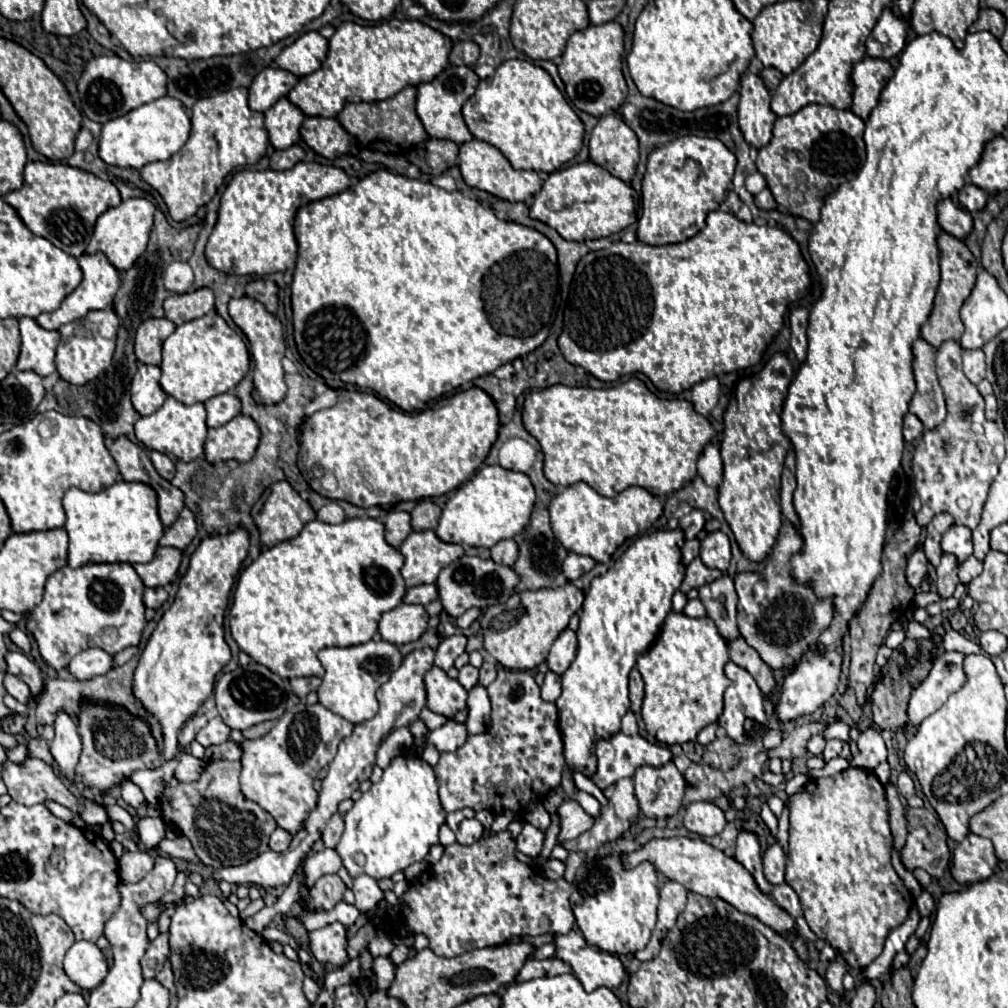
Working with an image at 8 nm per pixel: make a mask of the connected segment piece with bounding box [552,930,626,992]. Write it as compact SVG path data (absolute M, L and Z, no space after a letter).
M580 932L556 934L552 942L556 946L554 958L564 960L572 968L586 992L592 992L598 984L606 988L618 988L622 984L626 972L618 956L590 948Z

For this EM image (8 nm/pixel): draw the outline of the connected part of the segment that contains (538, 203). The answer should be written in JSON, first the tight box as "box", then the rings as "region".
{"box":[530,160,636,240],"region":[[[592,160],[556,170],[534,196],[530,216],[552,226],[564,240],[604,238],[636,222],[636,190]]]}

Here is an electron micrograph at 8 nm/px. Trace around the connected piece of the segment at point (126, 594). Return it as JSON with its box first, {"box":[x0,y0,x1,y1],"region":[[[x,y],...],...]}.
{"box":[28,564,146,670],"region":[[[84,564],[80,568],[64,566],[48,576],[44,600],[30,612],[28,630],[34,634],[42,658],[62,670],[68,662],[86,648],[102,648],[118,654],[126,646],[140,642],[146,626],[144,618],[144,584],[132,564]]]}

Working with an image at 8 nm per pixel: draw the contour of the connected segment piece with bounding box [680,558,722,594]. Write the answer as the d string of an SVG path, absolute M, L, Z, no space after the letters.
M694 558L694 560L686 566L686 574L684 574L684 582L682 582L680 590L686 594L686 592L690 592L692 588L700 588L700 586L704 586L704 584L710 584L712 580L716 580L716 578L720 578L720 576L722 576L720 570L706 568L700 558Z

